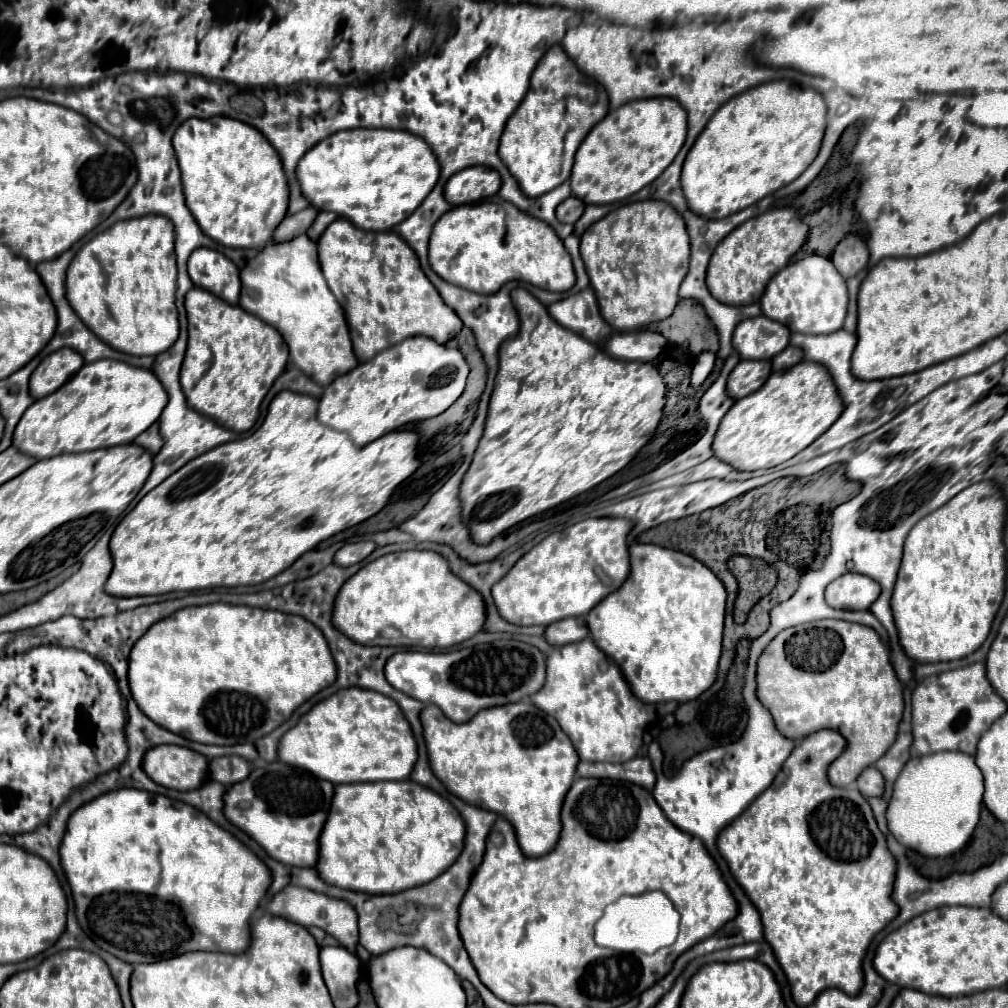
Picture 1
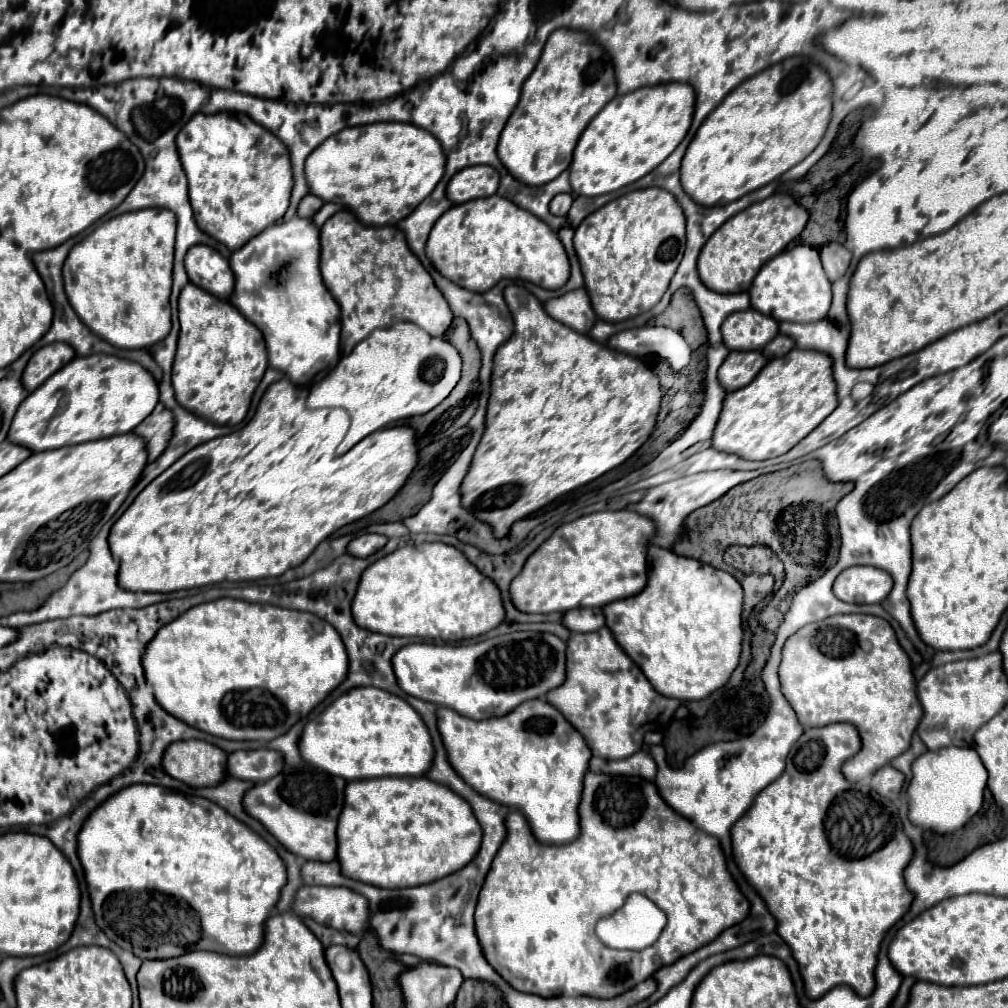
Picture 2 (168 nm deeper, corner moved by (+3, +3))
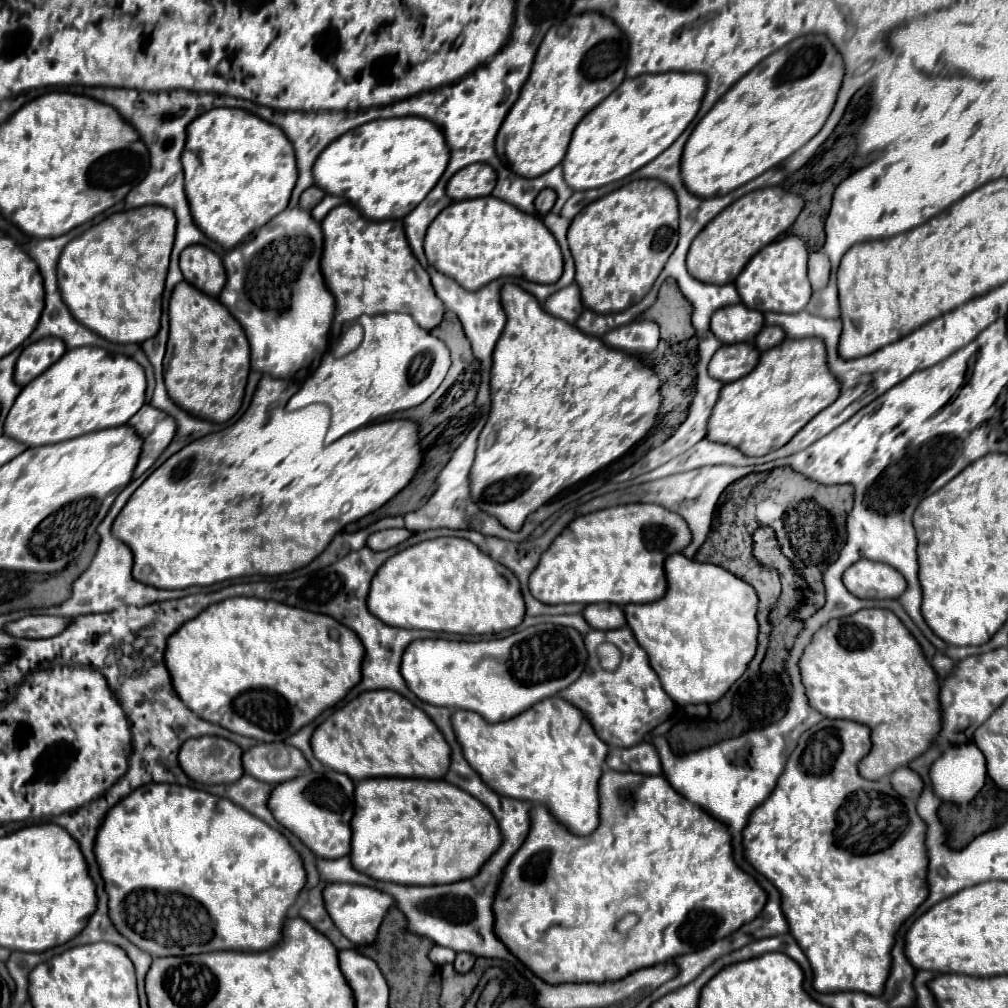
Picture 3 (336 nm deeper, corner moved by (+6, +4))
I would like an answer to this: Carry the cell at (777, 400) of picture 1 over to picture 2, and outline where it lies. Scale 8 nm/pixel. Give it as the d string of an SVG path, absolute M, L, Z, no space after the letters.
M792 350L786 358L776 358L760 370L752 386L730 392L718 418L712 448L736 454L744 460L768 460L786 454L824 422L838 406L832 360L814 350Z

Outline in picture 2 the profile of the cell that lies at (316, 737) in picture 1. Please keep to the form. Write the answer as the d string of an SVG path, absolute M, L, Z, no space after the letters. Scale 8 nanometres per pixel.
M352 688L304 726L298 742L304 762L344 780L424 776L432 764L432 740L416 710L380 688Z

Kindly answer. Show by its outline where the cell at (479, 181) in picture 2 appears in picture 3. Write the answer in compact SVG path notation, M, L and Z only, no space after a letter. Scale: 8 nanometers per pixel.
M473 163L455 173L447 183L447 195L453 201L491 195L497 183L495 171L487 163Z

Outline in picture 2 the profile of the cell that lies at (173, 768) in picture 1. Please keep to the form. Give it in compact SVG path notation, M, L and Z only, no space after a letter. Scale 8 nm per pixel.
M180 740L170 744L162 756L162 768L174 778L188 786L216 786L224 774L226 752L202 742L202 740Z

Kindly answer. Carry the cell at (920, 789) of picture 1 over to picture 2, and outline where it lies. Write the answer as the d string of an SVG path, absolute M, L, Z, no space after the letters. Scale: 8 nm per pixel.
M974 748L928 750L912 762L912 780L906 786L908 820L934 834L954 834L980 810L988 772Z

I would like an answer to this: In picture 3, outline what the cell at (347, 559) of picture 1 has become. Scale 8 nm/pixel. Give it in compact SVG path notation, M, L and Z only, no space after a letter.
M405 527L401 529L385 529L385 531L377 531L373 533L369 539L367 539L367 545L371 549L377 549L377 551L385 551L385 549L391 549L403 541L407 541L413 533Z

